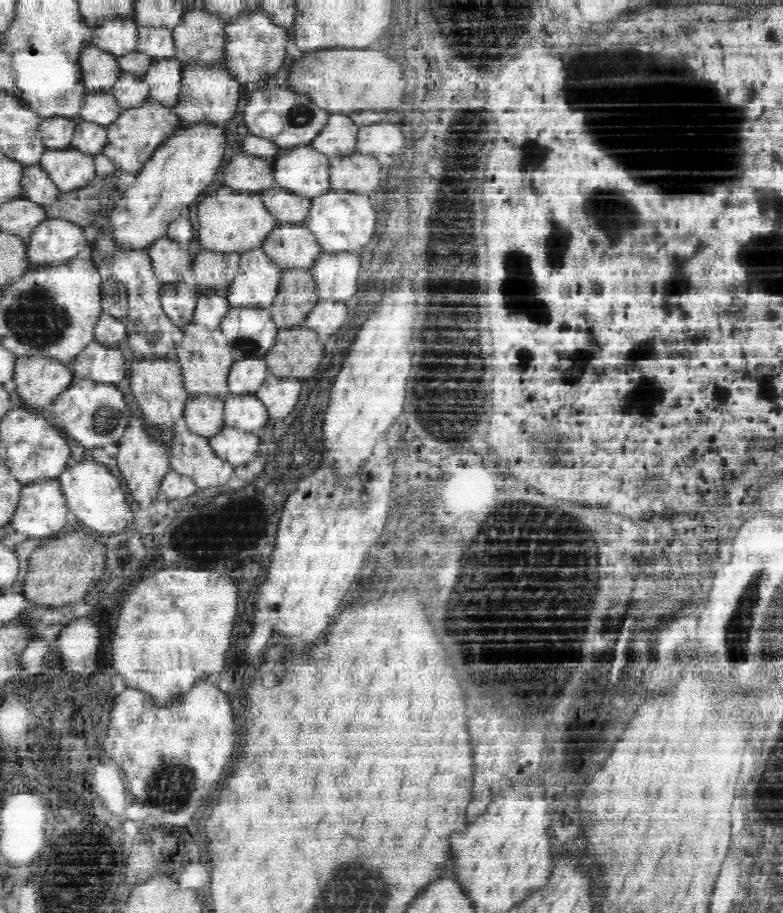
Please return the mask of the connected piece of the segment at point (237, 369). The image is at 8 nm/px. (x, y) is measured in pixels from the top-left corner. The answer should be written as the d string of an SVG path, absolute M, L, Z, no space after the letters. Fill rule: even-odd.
M250 357L235 361L232 365L228 384L231 394L256 394L270 376L265 357Z

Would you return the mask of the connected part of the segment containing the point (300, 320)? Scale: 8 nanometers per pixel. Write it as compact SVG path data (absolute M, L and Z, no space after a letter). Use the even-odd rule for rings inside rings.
M287 269L269 309L276 326L289 329L303 326L319 301L311 269Z

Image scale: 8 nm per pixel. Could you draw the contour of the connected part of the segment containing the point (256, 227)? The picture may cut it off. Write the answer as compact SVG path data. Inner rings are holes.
M220 188L204 198L196 207L198 213L198 240L202 251L220 254L243 253L263 246L278 222L264 206L260 193L241 193Z

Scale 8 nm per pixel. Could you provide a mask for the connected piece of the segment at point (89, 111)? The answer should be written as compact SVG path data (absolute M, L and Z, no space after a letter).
M88 92L79 114L86 122L107 127L114 123L123 111L111 92Z

